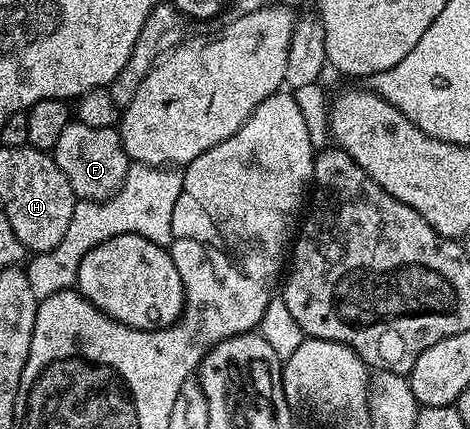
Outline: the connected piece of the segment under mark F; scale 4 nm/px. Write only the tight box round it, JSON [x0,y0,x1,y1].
[52,120,132,202]

